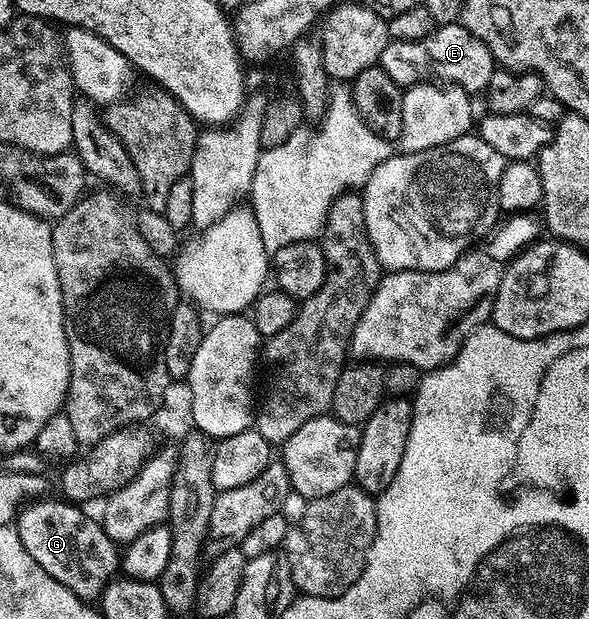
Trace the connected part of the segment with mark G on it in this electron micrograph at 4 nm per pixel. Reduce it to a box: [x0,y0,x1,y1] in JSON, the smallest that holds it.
[16,497,119,601]

